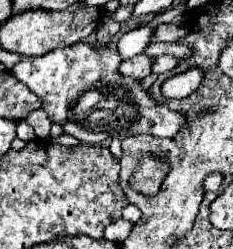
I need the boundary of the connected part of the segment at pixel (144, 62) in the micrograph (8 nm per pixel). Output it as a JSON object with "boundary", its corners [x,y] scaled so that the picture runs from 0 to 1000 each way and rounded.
{"boundary":[[[575,221],[541,245],[524,245],[524,269],[515,269],[515,293],[532,309],[575,309],[575,317],[618,317],[627,301],[652,293],[652,253],[661,237],[635,229],[635,221]]]}

